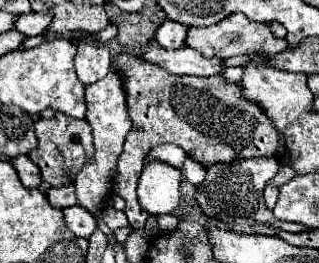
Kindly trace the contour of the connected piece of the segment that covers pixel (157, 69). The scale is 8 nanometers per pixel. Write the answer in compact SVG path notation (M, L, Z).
M119 52L111 66L123 80L127 112L133 122L117 162L113 192L125 200L125 214L134 229L144 229L150 216L138 203L136 187L143 168L143 156L147 156L155 146L165 142L177 144L205 168L217 162L275 156L279 134L273 128L273 122L257 102L247 100L241 94L239 84L225 80L223 74L207 78L173 76L165 68L127 52Z

